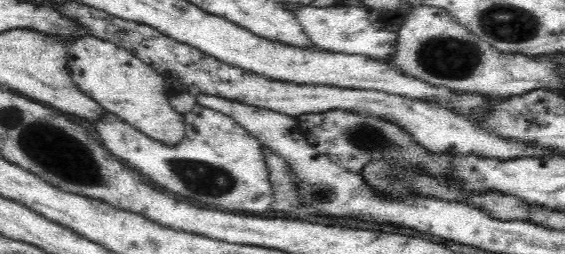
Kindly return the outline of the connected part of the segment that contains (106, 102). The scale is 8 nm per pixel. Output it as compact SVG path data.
M89 35L77 39L72 47L68 69L71 79L85 95L91 96L109 114L116 115L155 141L175 145L183 139L184 114L175 111L169 103L165 94L166 80L150 65L110 41Z

